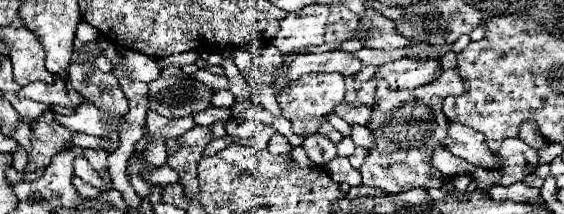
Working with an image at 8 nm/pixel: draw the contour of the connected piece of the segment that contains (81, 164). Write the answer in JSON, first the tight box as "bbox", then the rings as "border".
{"bbox":[74,157,104,191],"border":[[[76,157],[76,159],[74,159],[74,175],[78,175],[80,179],[92,183],[92,185],[98,187],[100,191],[104,191],[104,185],[102,185],[98,173],[90,167],[90,163],[88,163],[84,157]]]}

